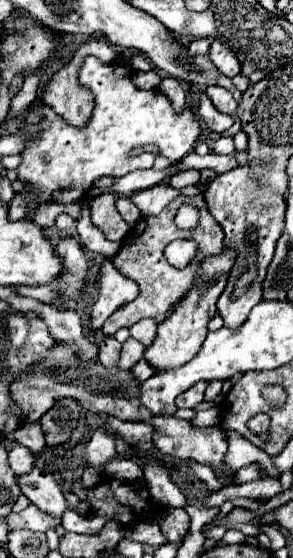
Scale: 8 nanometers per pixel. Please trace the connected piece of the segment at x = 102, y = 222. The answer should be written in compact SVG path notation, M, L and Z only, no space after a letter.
M104 192L98 198L94 198L90 212L92 212L92 222L104 232L108 240L120 244L128 236L132 226L128 226L128 222L116 210L116 196L112 192Z

